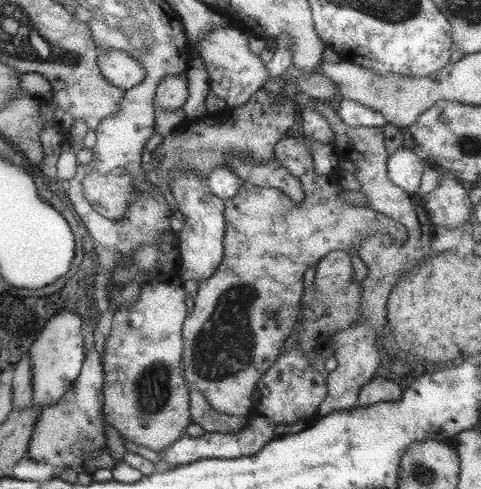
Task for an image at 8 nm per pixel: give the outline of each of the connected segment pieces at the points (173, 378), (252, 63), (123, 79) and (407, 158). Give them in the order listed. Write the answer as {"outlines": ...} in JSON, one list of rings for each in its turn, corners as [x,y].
{"outlines":[[[[171,280],[171,284],[167,282],[157,282],[154,286],[144,283],[140,288],[139,296],[136,301],[129,306],[124,306],[115,311],[112,316],[111,328],[109,331],[109,337],[104,342],[103,347],[103,387],[102,396],[104,405],[102,406],[102,415],[106,424],[117,430],[119,436],[125,440],[129,440],[130,443],[148,448],[155,453],[165,450],[167,446],[171,446],[172,442],[175,442],[181,435],[185,434],[184,428],[187,424],[192,423],[189,415],[189,392],[188,386],[183,381],[182,369],[181,369],[181,355],[182,355],[182,324],[187,314],[187,308],[185,307],[185,290],[183,289],[183,282],[179,280]]],[[[233,26],[213,27],[200,39],[195,44],[195,51],[205,65],[210,90],[217,98],[224,100],[227,107],[242,107],[269,78],[261,64],[260,56],[250,53],[247,37]]],[[[109,49],[104,54],[98,55],[97,64],[103,78],[111,86],[123,91],[139,84],[144,77],[139,60],[117,49]]],[[[403,146],[395,148],[386,160],[387,178],[408,195],[417,194],[423,172],[421,159],[414,150]]]]}

